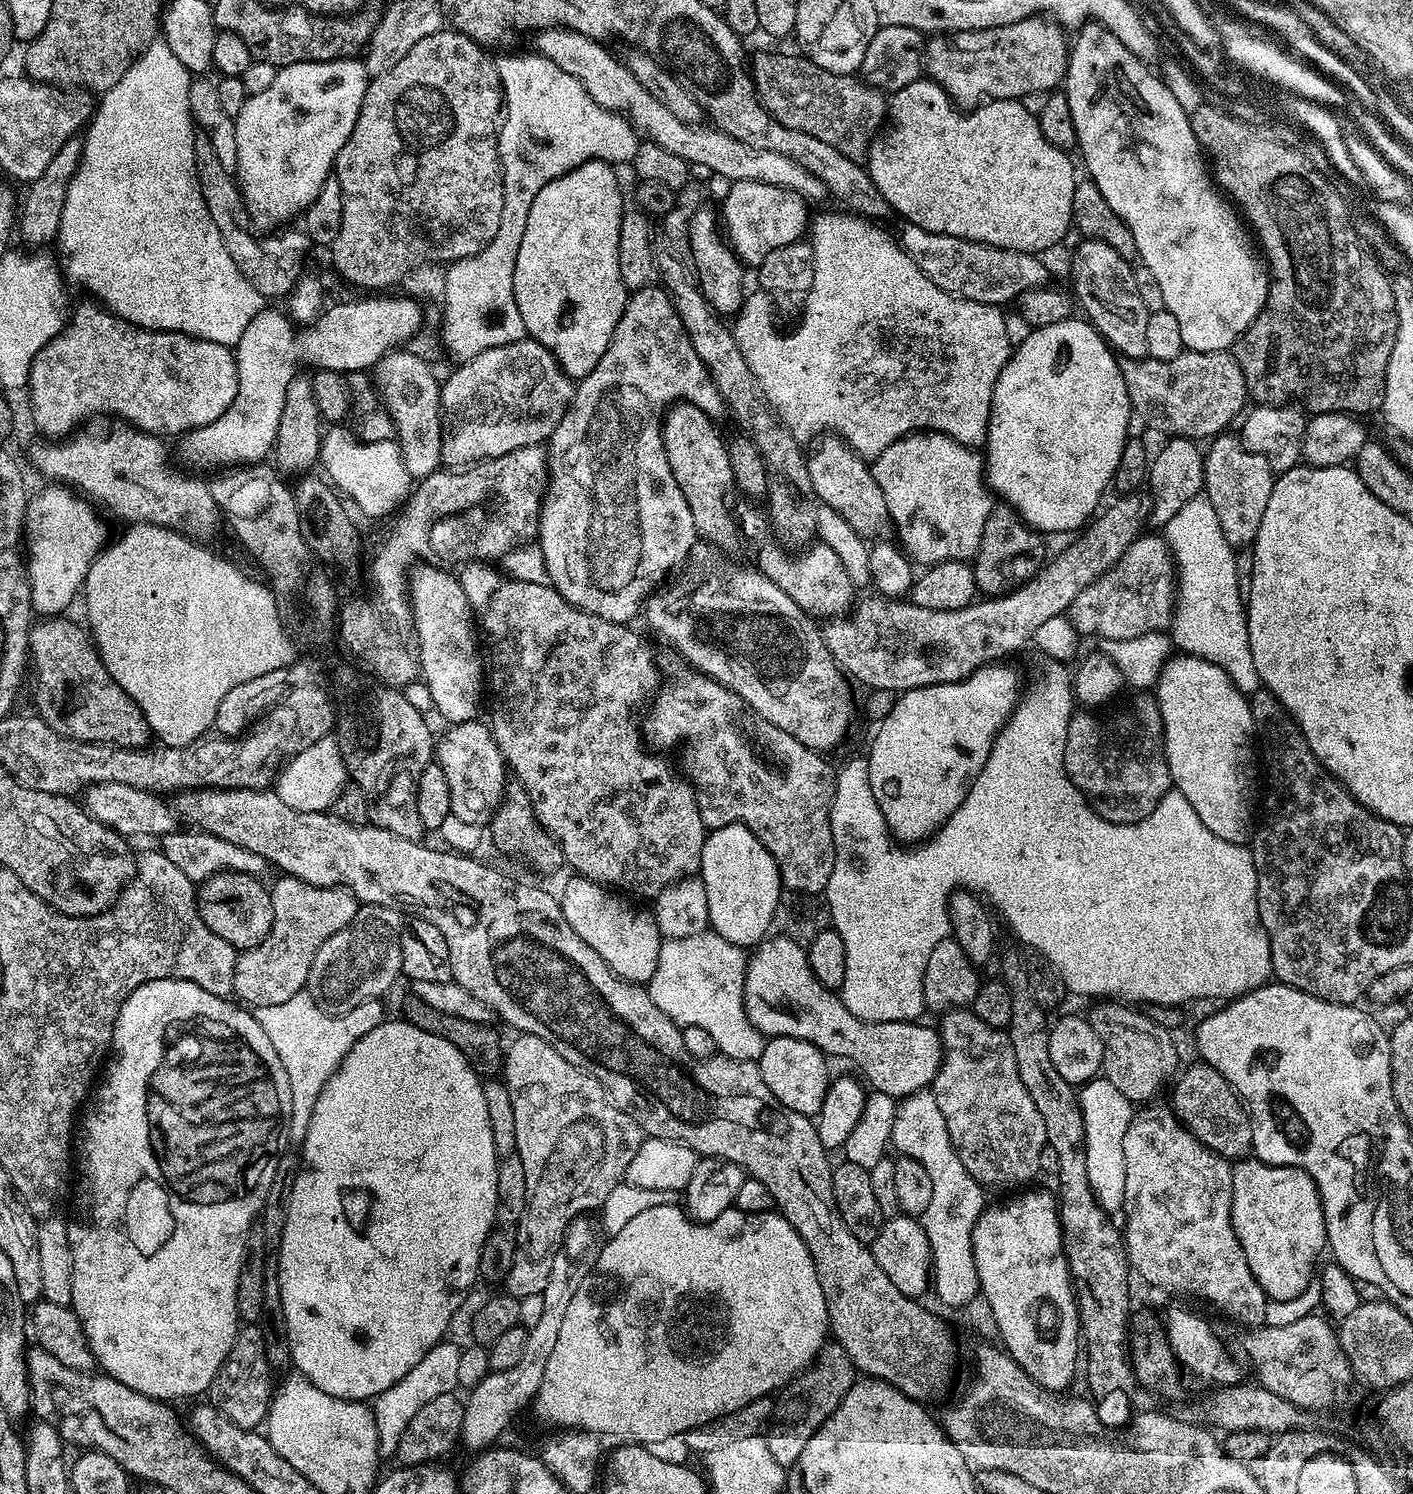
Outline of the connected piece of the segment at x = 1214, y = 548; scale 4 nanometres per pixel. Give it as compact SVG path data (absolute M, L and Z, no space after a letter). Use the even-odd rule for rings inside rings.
M1207 494L1190 498L1170 522L1163 525L1162 535L1168 542L1172 552L1172 561L1176 563L1176 611L1172 613L1170 635L1172 643L1185 656L1197 656L1222 670L1245 694L1261 691L1258 670L1254 670L1254 658L1250 654L1250 634L1248 633L1248 613L1246 600L1242 595L1242 580L1236 569L1234 545L1226 542L1226 534L1222 534L1222 526L1218 522L1218 514L1214 514L1214 506L1210 506Z

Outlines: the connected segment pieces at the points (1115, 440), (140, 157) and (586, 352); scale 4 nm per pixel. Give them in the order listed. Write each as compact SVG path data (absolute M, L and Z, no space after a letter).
M1069 318L1062 322L1054 322L1054 326L1031 329L1029 337L1021 345L1013 347L1012 355L1008 357L1006 366L1002 366L998 374L998 382L994 382L994 394L990 402L990 418L988 419L988 439L982 445L984 474L989 489L1003 503L1010 505L1030 527L1035 528L1041 534L1072 531L1075 533L1083 529L1097 515L1101 507L1100 499L1103 498L1104 491L1110 488L1112 476L1118 470L1118 458L1122 458L1124 443L1130 439L1128 423L1134 420L1132 403L1128 397L1124 375L1120 373L1121 361L1117 353L1108 347L1108 341L1100 335L1091 322L1084 318L1076 319Z
M157 38L122 74L120 81L99 97L101 100L98 100L98 107L82 136L84 149L80 165L66 190L66 206L62 206L58 237L60 264L64 267L64 276L70 283L85 288L93 296L89 296L93 301L99 302L109 312L121 316L134 326L148 328L151 332L185 332L187 336L197 336L199 340L235 346L238 338L242 338L242 330L250 326L254 314L266 307L266 300L240 273L234 258L230 258L230 250L226 250L226 242L222 242L222 234L218 234L218 226L214 226L210 210L202 198L202 190L196 177L194 154L194 142L198 132L190 112L190 86L193 79L193 73L189 72L186 66L182 66L182 62L178 62L174 50L170 50L170 46L164 43L163 39Z
M591 160L582 162L582 166L546 182L546 186L542 186L542 190L538 190L534 202L530 202L530 210L526 214L526 228L522 230L522 238L516 247L518 256L512 258L514 302L518 304L518 314L522 314L524 331L531 339L546 346L546 350L550 350L550 354L554 354L554 358L560 363L560 369L574 382L583 380L586 374L590 374L590 370L594 370L594 366L598 366L598 358L602 358L602 354L606 354L606 346L610 346L610 338L622 318L624 308L628 305L630 290L622 282L622 274L618 270L618 230L622 226L626 205L624 205L624 196L620 193L620 180L616 177L616 172L617 169L613 165L601 160Z

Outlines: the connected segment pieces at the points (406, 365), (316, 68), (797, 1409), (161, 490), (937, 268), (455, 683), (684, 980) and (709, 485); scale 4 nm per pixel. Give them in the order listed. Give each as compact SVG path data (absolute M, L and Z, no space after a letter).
M408 350L387 352L376 364L374 379L380 401L396 427L396 443L400 446L402 462L408 476L423 478L441 467L442 430L440 429L440 386L432 368L420 356Z
M349 58L347 60L334 61L300 61L294 65L286 65L277 67L276 77L273 84L266 90L262 90L262 94L254 94L245 99L245 104L241 106L240 113L235 113L236 137L238 138L238 187L240 194L244 198L245 209L253 221L256 220L261 224L261 229L272 230L275 224L284 224L287 220L292 220L301 215L306 208L318 198L318 194L323 188L328 176L333 175L336 155L338 150L342 150L342 146L346 146L346 138L350 138L350 130L354 130L354 122L358 122L358 110L362 110L362 98L368 89L369 75L364 68L363 59Z
M825 1343L811 1365L799 1376L795 1376L789 1384L784 1385L779 1393L778 1414L773 1415L766 1432L770 1454L774 1454L774 1462L791 1466L798 1454L806 1450L806 1442L814 1438L822 1422L826 1422L826 1418L830 1418L830 1414L838 1410L842 1398L846 1398L846 1394L857 1380L857 1370L846 1350L842 1350L838 1343Z
M93 418L67 438L59 442L44 443L48 444L34 445L28 456L32 459L33 466L45 476L45 481L59 482L83 494L97 505L105 504L128 520L127 522L156 524L159 528L170 528L189 538L204 538L200 536L210 535L222 524L222 513L214 502L214 494L210 494L208 480L199 480L196 477L199 475L189 474L187 471L179 472L168 461L168 448L164 445L167 443L161 437L152 436L141 428L133 428L132 425L115 418Z
M910 223L903 225L898 243L908 257L942 290L951 296L961 296L974 302L1005 306L1026 290L1043 288L1049 283L1048 268L1039 255L1018 250L1006 250L989 244L975 244L946 234L934 234Z
M432 562L417 563L408 576L408 598L426 696L449 725L470 722L481 715L480 695L486 692L486 664L478 647L477 625L472 625L474 609L461 581L435 568L440 567L435 563L428 563Z
M714 931L690 938L664 940L653 976L646 983L650 998L666 1018L681 1028L702 1026L714 1037L719 1055L759 1061L766 1037L750 1022L744 1005L744 979L748 969L745 949L726 942Z
M677 402L665 411L662 421L662 442L666 450L666 458L670 461L670 471L674 473L674 482L678 482L678 490L682 490L682 498L686 498L686 506L690 506L690 514L694 514L694 526L697 537L701 541L715 544L721 550L728 547L738 537L738 524L734 512L728 509L728 491L733 491L734 483L730 466L730 454L725 438L720 437L716 429L717 421L708 416L698 406Z

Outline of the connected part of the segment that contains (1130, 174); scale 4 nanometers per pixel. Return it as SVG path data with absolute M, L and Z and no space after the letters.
M1085 23L1075 36L1070 44L1062 90L1070 102L1076 148L1084 159L1087 179L1098 186L1110 210L1130 226L1139 263L1154 274L1166 311L1178 318L1185 349L1227 352L1266 302L1270 277L1265 261L1245 221L1214 183L1205 153L1194 138L1189 113L1178 106L1163 79L1157 73L1155 76L1149 65L1130 54L1112 31L1100 24Z

